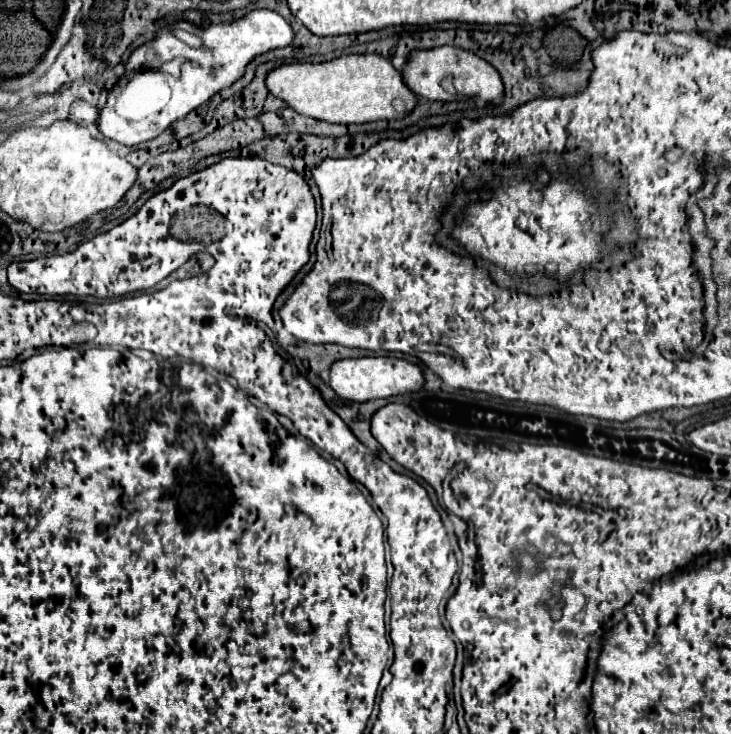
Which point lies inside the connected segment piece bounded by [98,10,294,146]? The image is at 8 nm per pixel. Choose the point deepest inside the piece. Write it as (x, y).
(150, 100)

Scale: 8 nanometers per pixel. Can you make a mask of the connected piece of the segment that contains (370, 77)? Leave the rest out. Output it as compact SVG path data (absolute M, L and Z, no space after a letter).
M348 54L348 56L340 56L332 62L322 62L322 64L282 64L268 74L266 86L268 86L268 90L272 90L272 94L282 98L296 112L316 118L316 120L334 122L334 124L364 124L364 122L376 122L376 120L402 120L418 104L418 96L404 84L400 70L396 70L390 64L390 60L386 60L378 54Z

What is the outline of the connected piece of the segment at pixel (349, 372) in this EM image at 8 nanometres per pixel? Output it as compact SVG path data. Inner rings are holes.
M366 356L366 358L352 358L352 360L338 360L330 368L330 386L340 398L354 400L354 402L368 402L376 398L390 398L404 392L416 392L424 384L424 374L418 364L412 364L404 358L390 358L390 356Z

